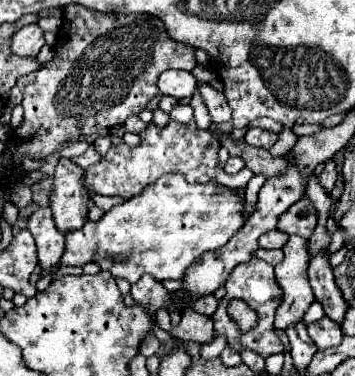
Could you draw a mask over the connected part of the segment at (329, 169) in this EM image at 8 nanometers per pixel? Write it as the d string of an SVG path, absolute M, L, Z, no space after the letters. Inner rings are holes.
M329 160L327 164L325 164L325 170L319 174L319 184L323 186L323 190L327 192L327 194L331 194L331 190L333 190L333 186L335 186L335 180L337 180L337 170L335 170L335 162L333 160Z

